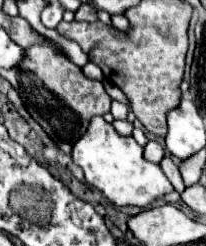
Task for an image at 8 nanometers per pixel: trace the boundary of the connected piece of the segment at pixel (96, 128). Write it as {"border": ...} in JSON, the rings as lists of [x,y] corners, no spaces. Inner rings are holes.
{"border":[[[95,116],[87,132],[75,142],[71,158],[77,166],[83,168],[87,184],[101,190],[115,206],[147,208],[159,196],[173,192],[173,186],[165,178],[161,168],[143,158],[143,146],[139,146],[131,136],[117,134],[115,128],[101,116]]]}

